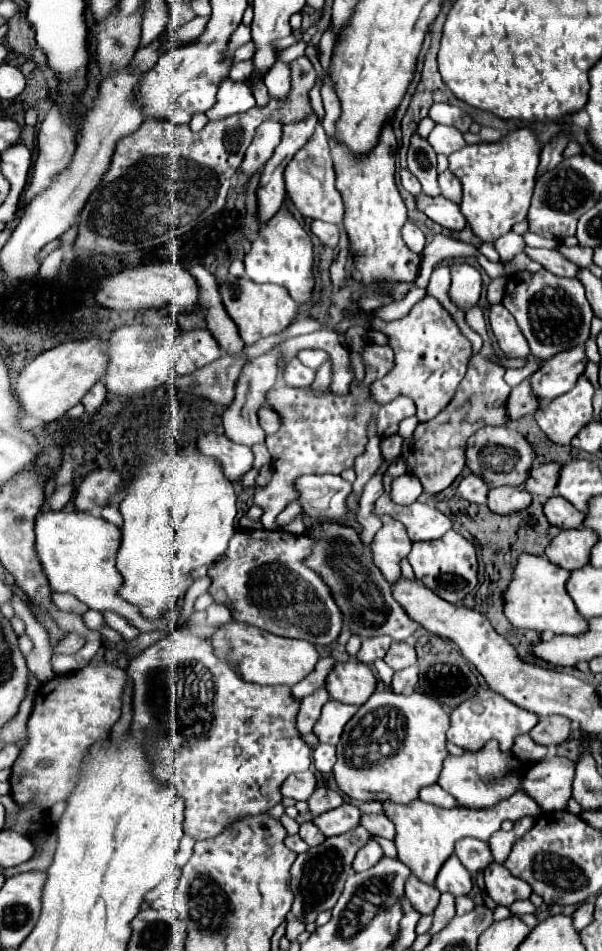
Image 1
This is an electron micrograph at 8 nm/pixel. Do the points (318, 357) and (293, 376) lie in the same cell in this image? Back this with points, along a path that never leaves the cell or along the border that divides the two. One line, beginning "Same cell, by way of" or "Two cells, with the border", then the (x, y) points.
Two cells, with the border (296, 356), (307, 368), (311, 368), (311, 370), (316, 371)

